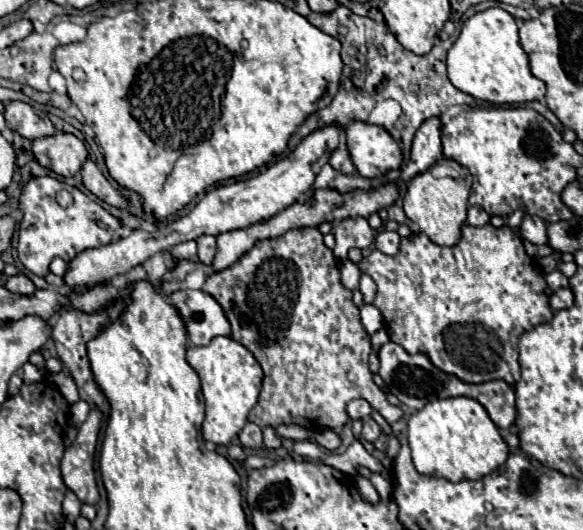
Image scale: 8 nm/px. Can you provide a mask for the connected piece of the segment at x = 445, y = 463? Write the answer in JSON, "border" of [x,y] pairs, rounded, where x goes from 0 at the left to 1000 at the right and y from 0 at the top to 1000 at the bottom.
{"border":[[[806,749],[748,753],[714,775],[700,791],[700,840],[707,847],[714,889],[775,911],[823,904],[851,889],[871,862],[871,840],[858,825],[854,806],[844,798],[834,772]]]}

